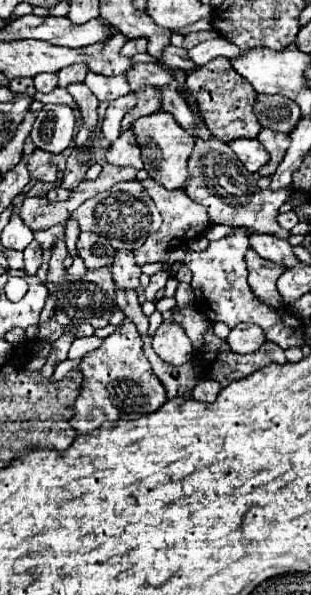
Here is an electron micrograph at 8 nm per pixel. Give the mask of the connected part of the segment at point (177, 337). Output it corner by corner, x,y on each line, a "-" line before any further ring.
161,323
153,335
153,351
173,367
183,365
193,357
193,345
179,323

